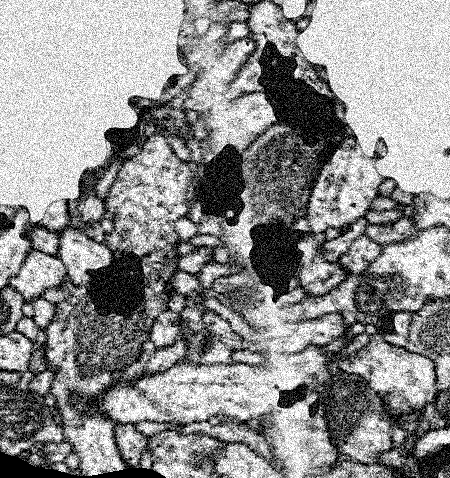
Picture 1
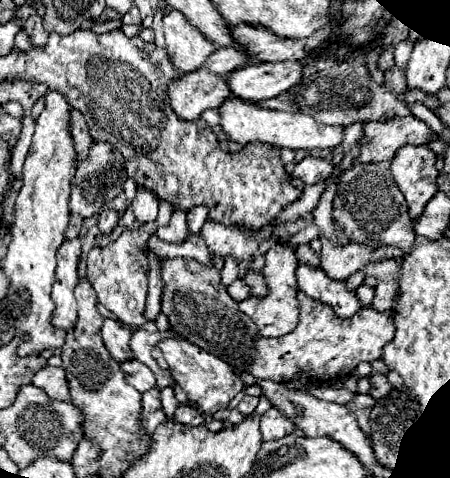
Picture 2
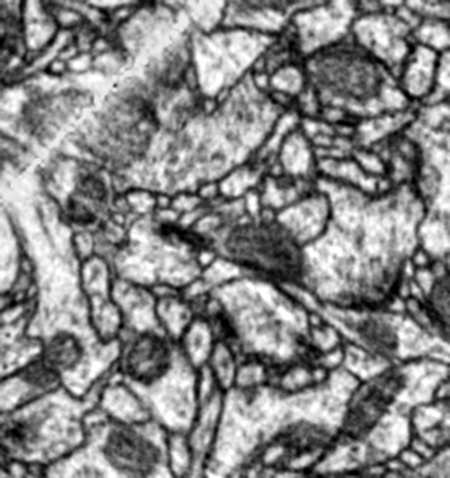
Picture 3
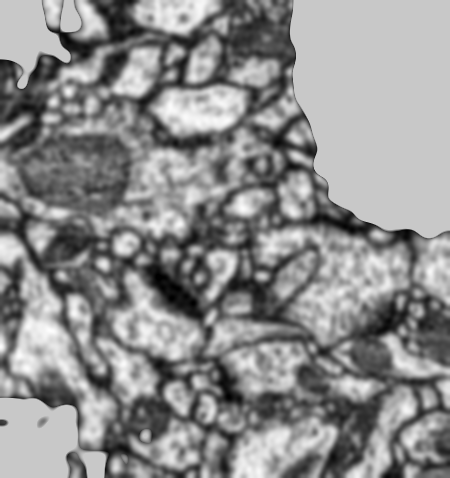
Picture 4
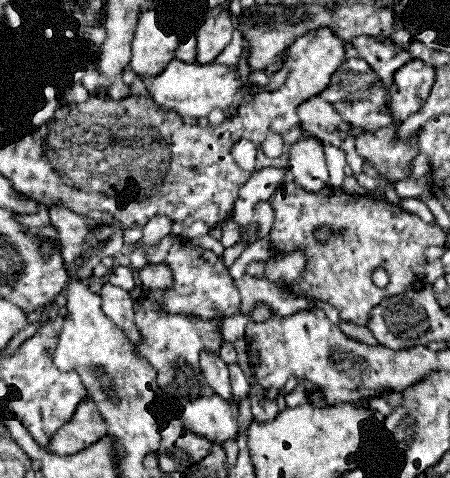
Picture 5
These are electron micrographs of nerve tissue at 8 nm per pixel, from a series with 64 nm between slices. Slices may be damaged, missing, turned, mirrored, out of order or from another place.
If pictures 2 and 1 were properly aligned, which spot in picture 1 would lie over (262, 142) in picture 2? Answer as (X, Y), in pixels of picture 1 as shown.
(111, 183)

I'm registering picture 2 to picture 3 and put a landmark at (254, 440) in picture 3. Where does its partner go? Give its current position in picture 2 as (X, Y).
(175, 467)

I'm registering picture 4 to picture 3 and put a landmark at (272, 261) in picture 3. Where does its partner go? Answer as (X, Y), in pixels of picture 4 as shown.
(270, 315)

